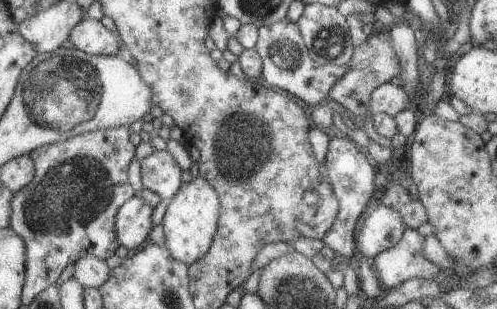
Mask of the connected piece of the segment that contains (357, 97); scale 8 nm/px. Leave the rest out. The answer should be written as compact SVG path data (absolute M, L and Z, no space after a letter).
M388 28L379 33L370 33L364 43L353 47L353 54L347 63L348 71L343 73L328 92L328 97L340 103L351 115L363 115L368 112L370 93L378 85L388 83L392 77L397 78L400 65L396 59L389 37Z

